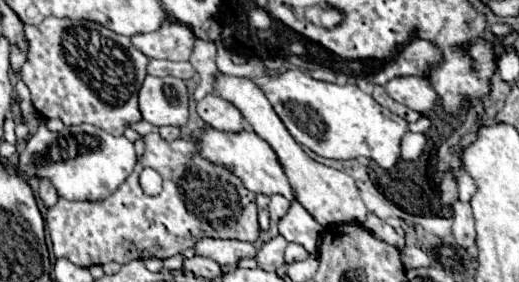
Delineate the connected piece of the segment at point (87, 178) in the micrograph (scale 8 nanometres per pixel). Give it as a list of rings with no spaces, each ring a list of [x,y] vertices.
[[[39,119],[37,133],[27,141],[25,151],[19,155],[19,171],[27,177],[47,177],[57,187],[57,193],[69,201],[99,201],[111,195],[131,175],[135,159],[135,147],[127,137],[109,135],[95,125],[65,127],[61,137],[59,133],[51,133],[47,129],[45,119]]]

